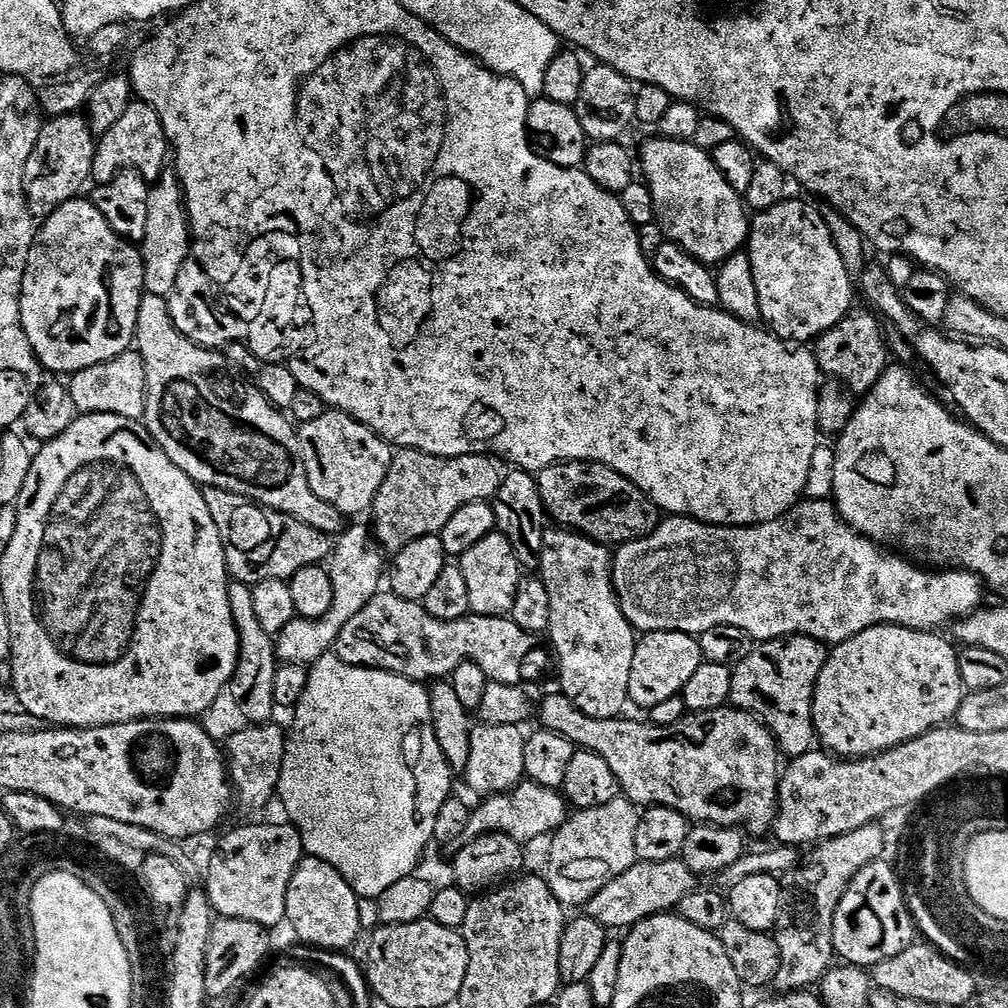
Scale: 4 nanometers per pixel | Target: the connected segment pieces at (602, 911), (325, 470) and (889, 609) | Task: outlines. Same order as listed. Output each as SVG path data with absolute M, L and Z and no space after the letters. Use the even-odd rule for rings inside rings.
M683 859L653 860L653 864L638 862L633 868L609 882L602 891L593 895L586 905L591 919L597 920L609 930L631 930L643 920L649 920L651 916L671 913L684 898L693 893L697 887L698 876Z
M328 410L312 424L312 444L319 448L324 485L329 497L337 496L334 507L341 514L364 512L376 503L380 487L386 482L394 463L394 448L380 433L355 420L353 416ZM393 451L393 452L392 452ZM329 492L329 493L328 493ZM332 495L332 496L331 496Z
M812 500L801 503L798 508L800 517L797 520L793 518L781 518L779 520L771 520L765 524L753 524L751 526L717 526L714 524L704 524L700 520L693 520L686 516L672 516L671 518L665 519L661 523L660 527L656 529L654 535L651 537L650 545L652 544L652 557L644 556L640 560L640 564L644 569L640 572L640 581L637 582L636 588L640 591L640 604L644 608L656 608L656 624L657 629L664 629L666 631L678 631L688 632L691 634L701 634L706 631L710 631L711 628L724 628L724 627L740 627L742 630L751 633L757 641L765 642L772 640L783 640L784 637L789 636L809 636L813 640L823 641L828 646L839 646L848 640L852 636L856 636L860 632L864 632L867 628L873 628L879 624L899 624L902 628L919 628L921 630L940 630L943 624L948 624L951 620L957 620L957 622L963 621L972 612L975 612L977 608L981 607L985 603L984 600L984 588L986 584L980 576L975 572L969 572L967 570L929 570L927 567L921 566L919 563L913 562L911 559L905 558L903 555L895 556L892 552L883 552L878 545L875 544L875 539L869 538L863 531L857 530L849 521L844 520L837 512L837 505L829 502L827 504L824 500Z

